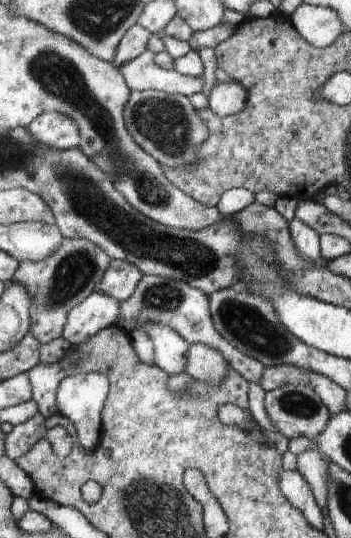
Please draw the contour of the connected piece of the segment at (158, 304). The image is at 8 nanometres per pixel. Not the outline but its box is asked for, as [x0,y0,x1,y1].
[117,275,264,385]

